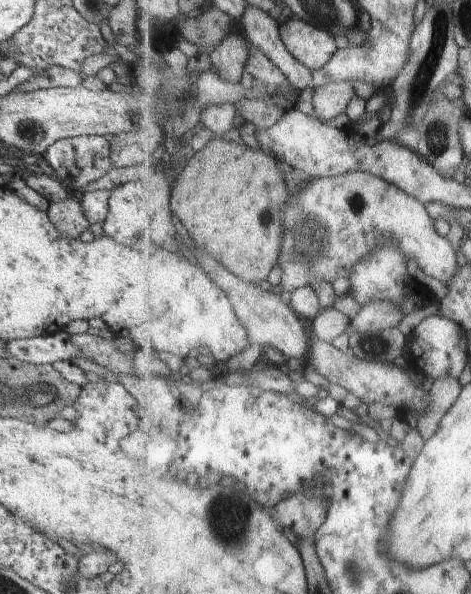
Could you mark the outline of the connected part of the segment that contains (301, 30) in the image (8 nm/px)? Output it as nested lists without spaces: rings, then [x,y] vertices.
[[[293,16],[279,21],[282,39],[290,51],[314,71],[324,69],[340,49],[327,31]]]

